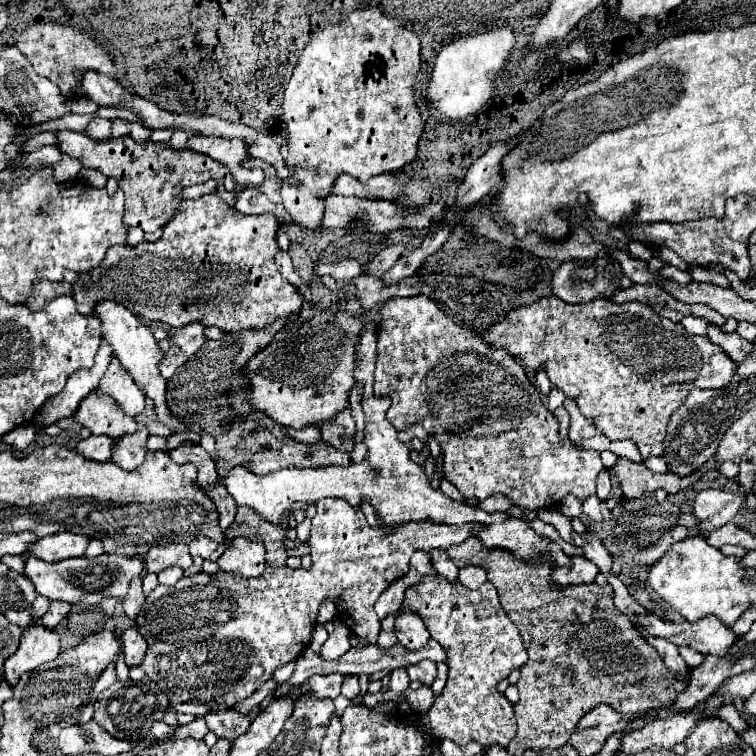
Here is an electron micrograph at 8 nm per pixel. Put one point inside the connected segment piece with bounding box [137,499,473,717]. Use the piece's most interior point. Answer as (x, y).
(213, 640)

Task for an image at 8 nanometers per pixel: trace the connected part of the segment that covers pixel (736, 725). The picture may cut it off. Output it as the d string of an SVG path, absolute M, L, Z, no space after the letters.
M733 703L722 706L719 709L719 713L715 713L715 717L719 717L719 719L727 721L727 723L737 731L737 733L741 733L741 731L745 731L745 729L749 727L749 723L741 719L741 715L739 715L739 711L735 709L735 705Z

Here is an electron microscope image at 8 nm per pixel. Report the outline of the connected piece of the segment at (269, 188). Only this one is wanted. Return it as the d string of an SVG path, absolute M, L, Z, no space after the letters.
M249 159L249 161L243 163L243 167L259 167L259 169L263 169L263 171L265 171L265 181L263 181L263 185L259 185L259 189L261 189L263 193L267 193L273 201L279 199L277 191L279 191L281 179L277 177L275 169L273 169L269 163L265 163L265 161L261 161L261 159Z

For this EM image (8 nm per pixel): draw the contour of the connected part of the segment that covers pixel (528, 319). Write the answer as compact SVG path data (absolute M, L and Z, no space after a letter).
M543 297L537 299L535 303L527 305L527 307L519 307L515 311L509 311L505 315L505 319L501 323L497 323L497 331L487 331L487 343L491 343L497 349L507 349L515 359L521 359L523 367L533 367L537 369L539 363L547 365L547 375L551 379L551 383L555 387L559 387L567 397L577 397L577 403L581 407L581 413L585 417L595 419L595 425L609 437L609 439L631 439L639 451L643 461L649 457L663 457L663 439L665 439L665 429L667 429L667 421L671 419L671 413L675 413L675 409L679 409L679 405L687 399L687 395L691 393L691 389L719 389L719 387L727 387L731 383L731 377L737 371L737 363L731 361L731 357L715 343L711 343L707 337L697 337L697 335L689 335L685 331L685 327L681 323L673 323L665 317L659 317L649 305L645 303L623 303L617 305L609 299L595 299L593 303L583 303L583 305L569 305L559 301L557 297Z

